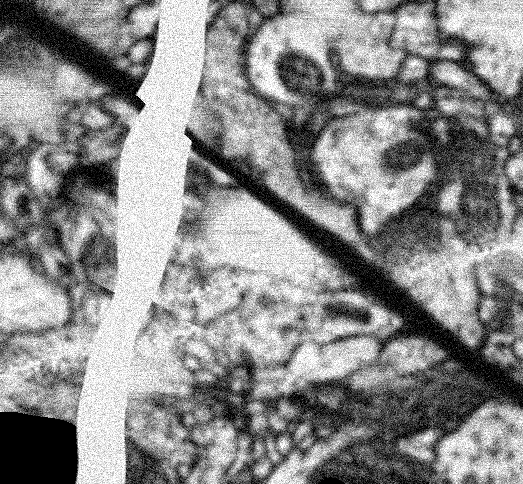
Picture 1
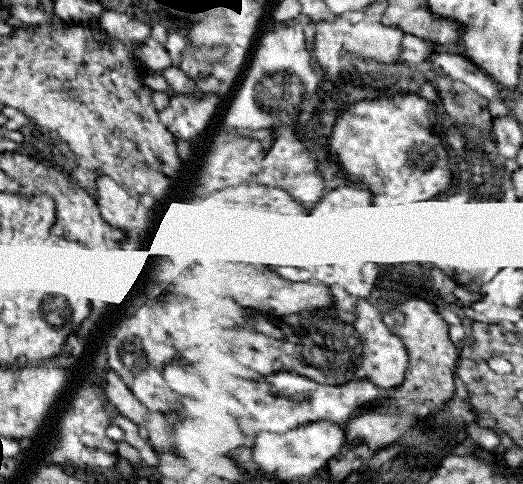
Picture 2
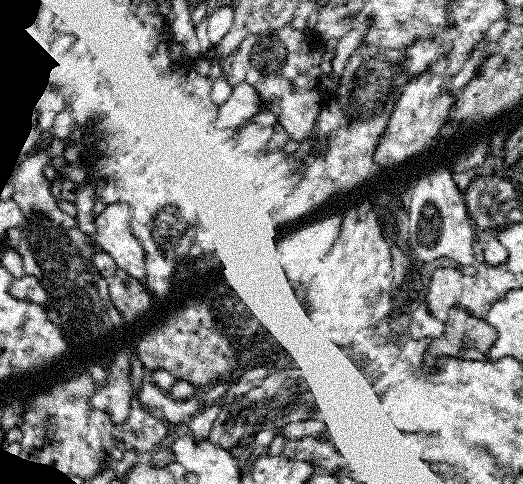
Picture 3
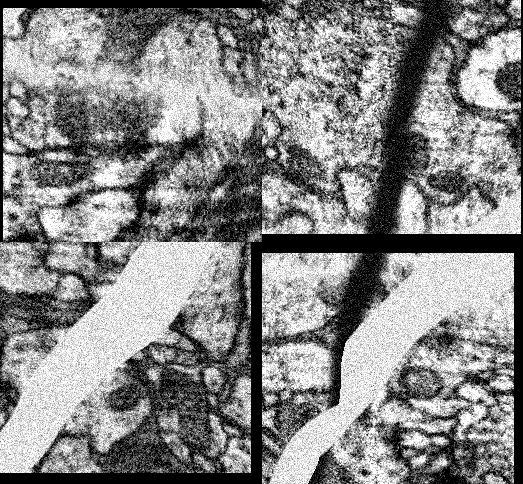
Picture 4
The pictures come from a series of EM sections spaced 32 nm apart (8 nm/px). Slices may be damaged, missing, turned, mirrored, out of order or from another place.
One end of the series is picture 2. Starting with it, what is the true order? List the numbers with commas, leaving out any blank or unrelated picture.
2, 1, 4, 3

